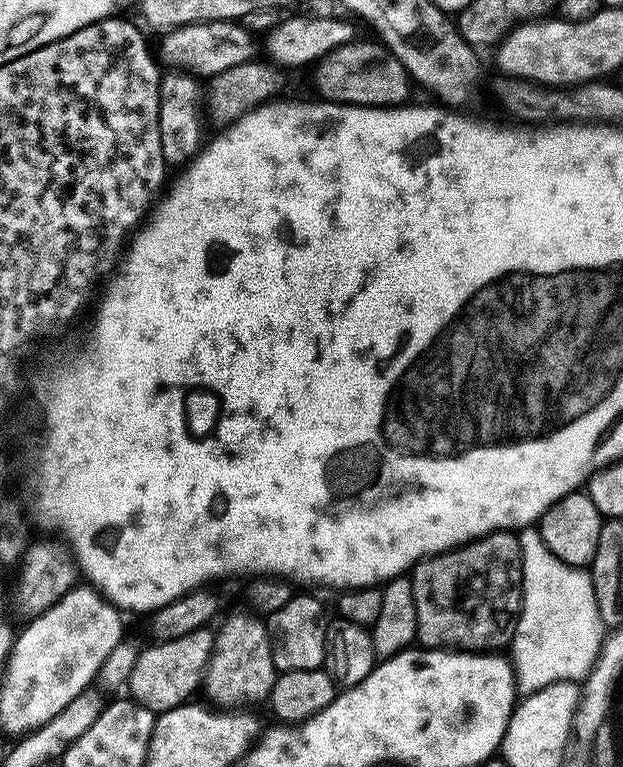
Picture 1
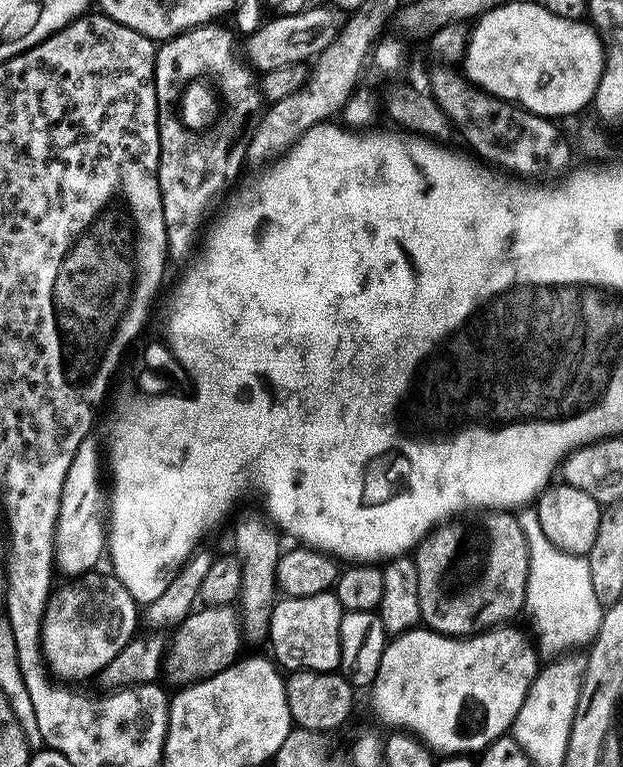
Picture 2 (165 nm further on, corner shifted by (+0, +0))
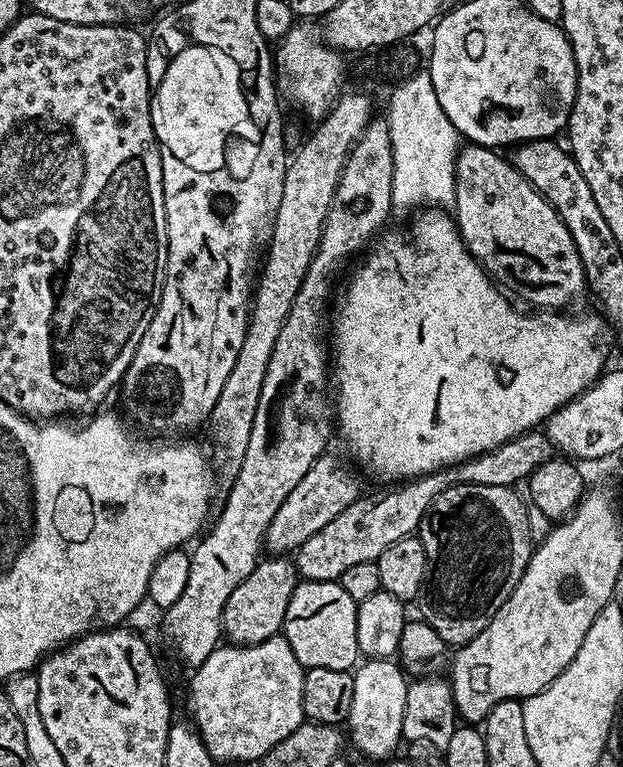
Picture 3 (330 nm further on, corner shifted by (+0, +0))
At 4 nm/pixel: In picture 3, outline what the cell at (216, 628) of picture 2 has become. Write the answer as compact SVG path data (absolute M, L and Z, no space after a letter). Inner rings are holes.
M288 558L261 559L250 575L234 586L234 594L226 602L223 635L233 645L261 644L283 629L286 606L298 583L296 565Z

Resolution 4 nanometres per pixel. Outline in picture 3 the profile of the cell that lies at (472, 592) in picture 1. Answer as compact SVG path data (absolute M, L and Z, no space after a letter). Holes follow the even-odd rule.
M452 484L426 510L418 529L426 550L424 586L418 597L423 623L429 624L445 645L468 644L498 614L518 586L534 551L534 537L528 521L528 504L515 487Z

